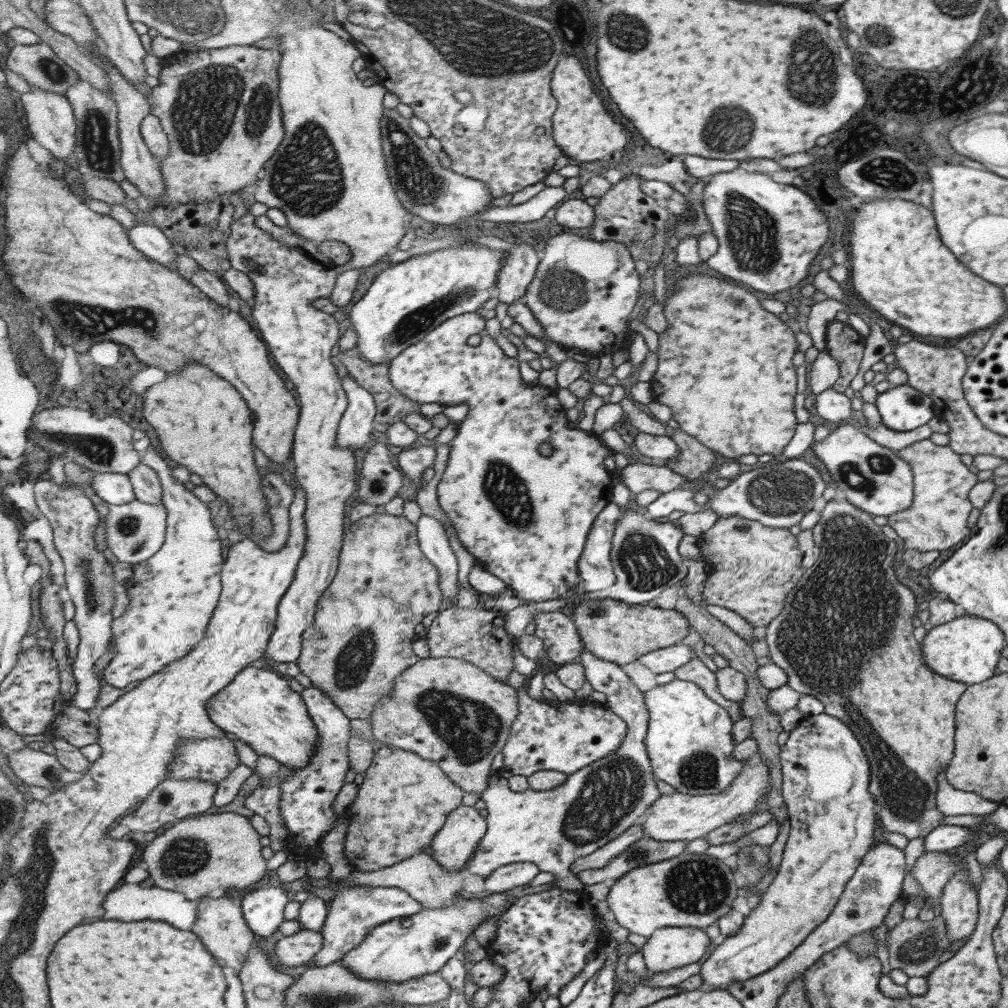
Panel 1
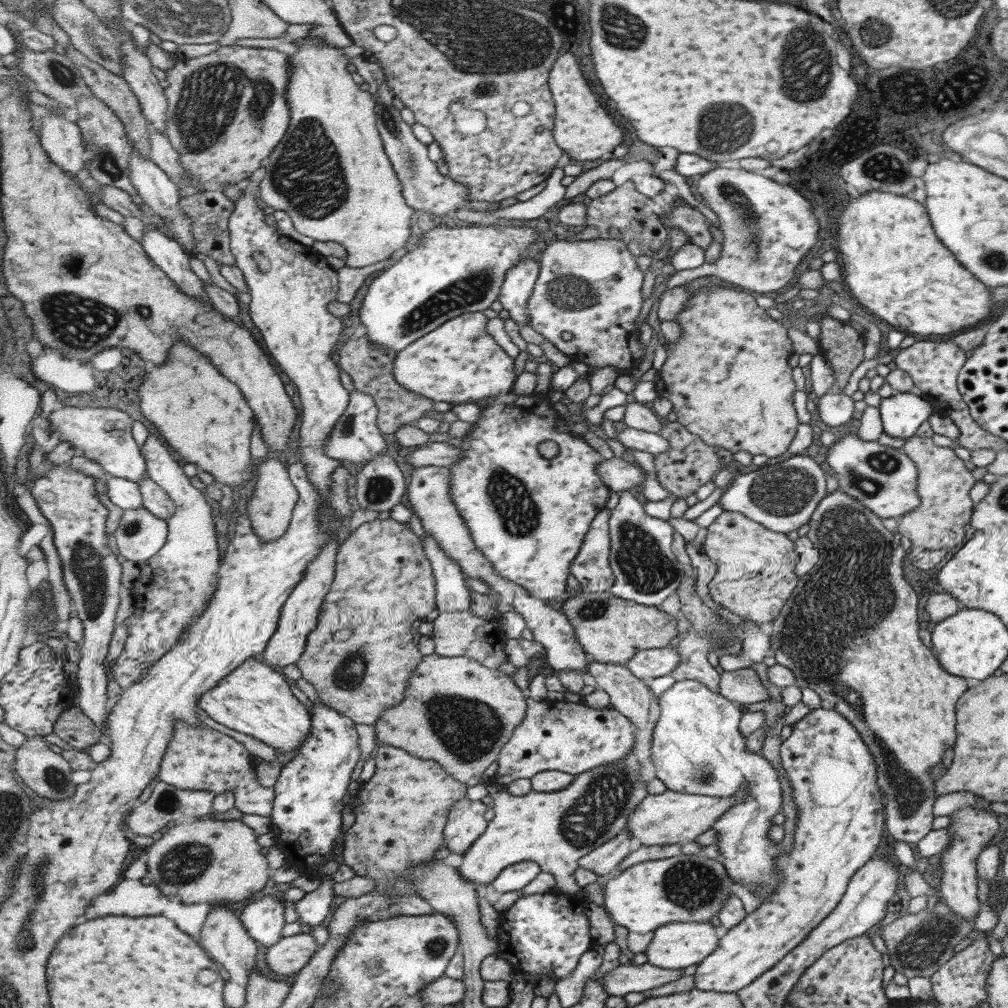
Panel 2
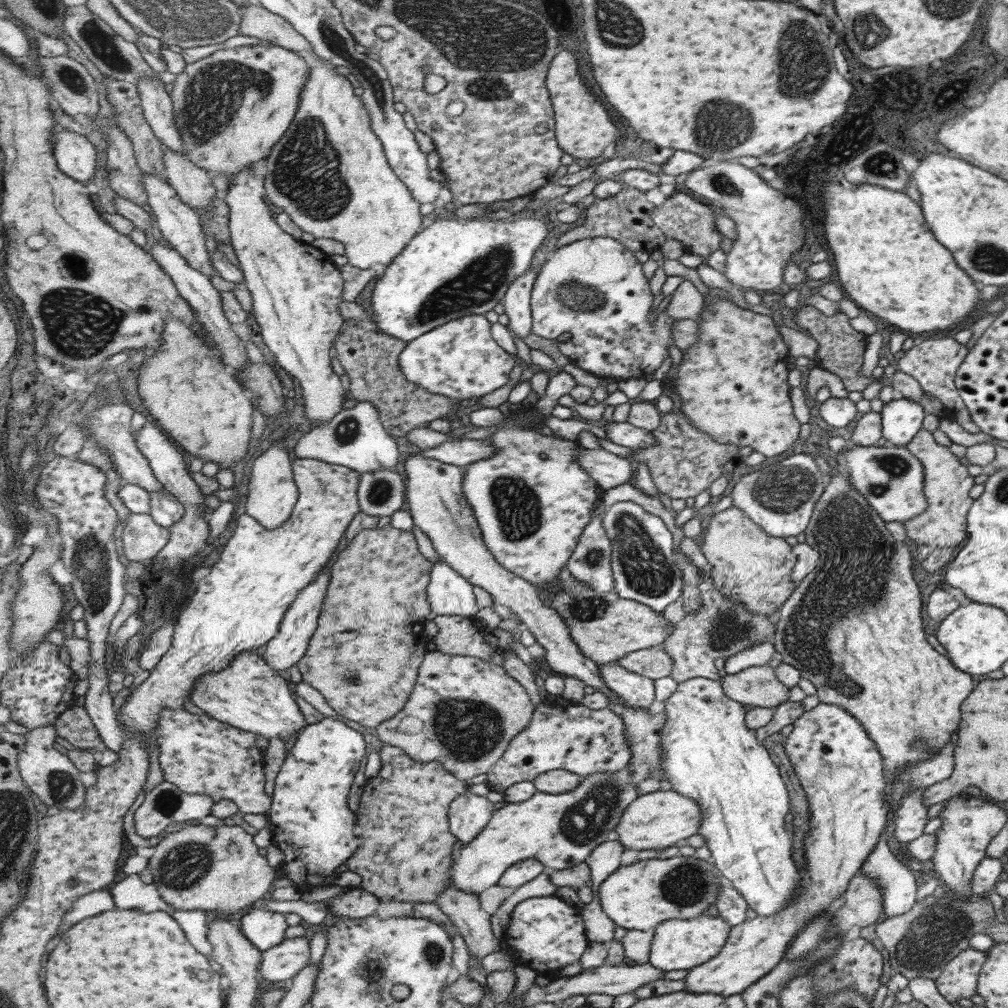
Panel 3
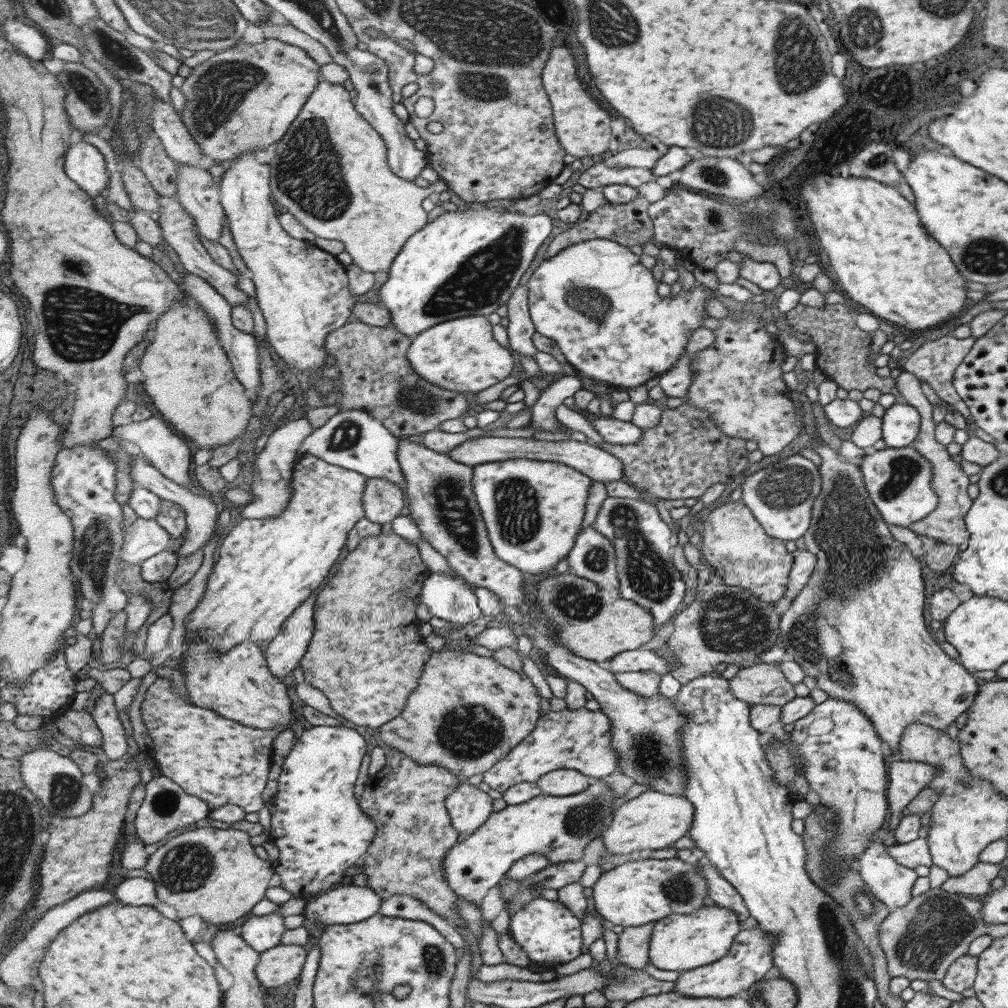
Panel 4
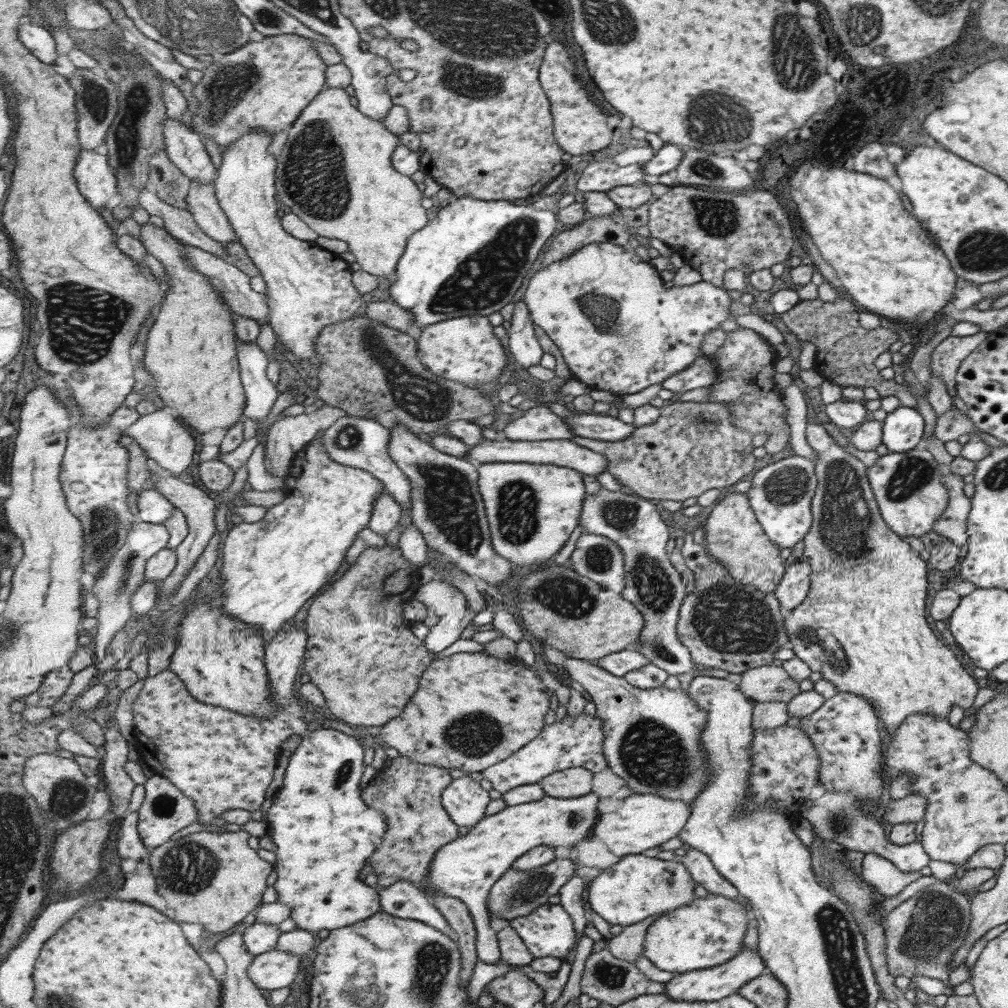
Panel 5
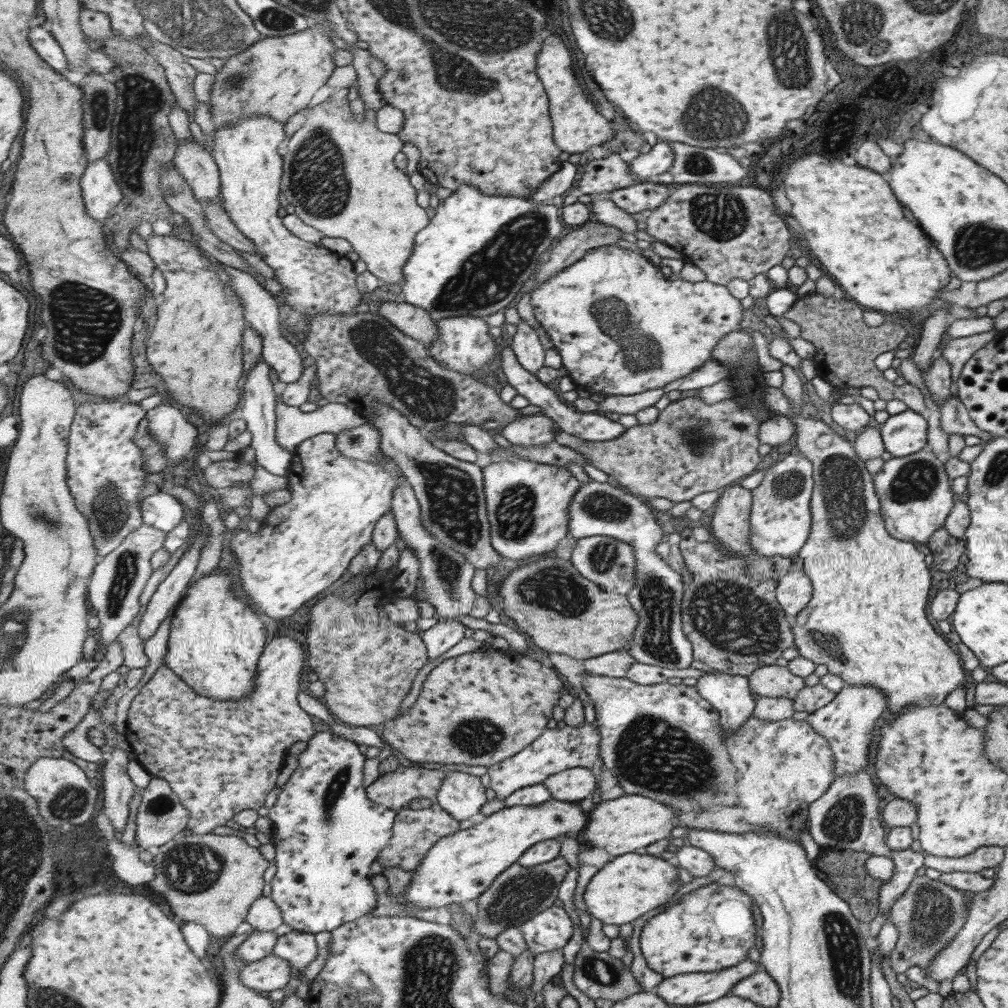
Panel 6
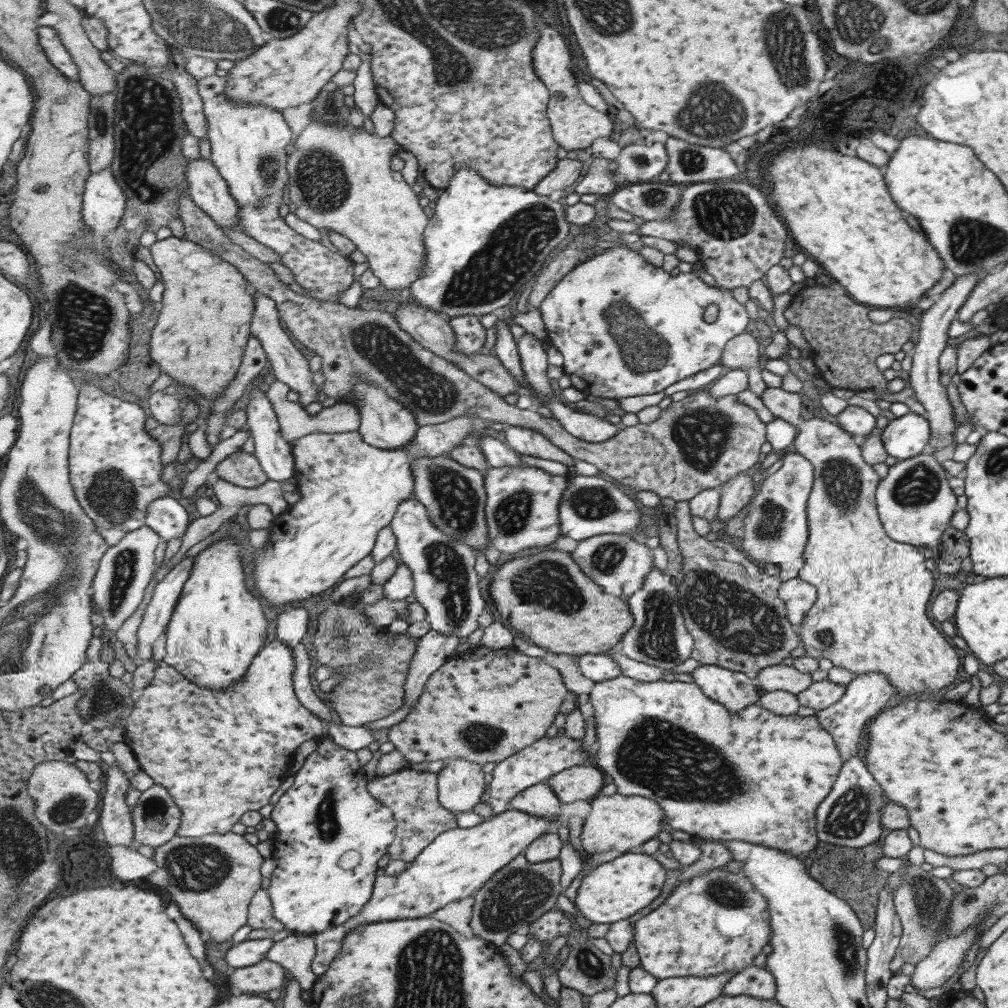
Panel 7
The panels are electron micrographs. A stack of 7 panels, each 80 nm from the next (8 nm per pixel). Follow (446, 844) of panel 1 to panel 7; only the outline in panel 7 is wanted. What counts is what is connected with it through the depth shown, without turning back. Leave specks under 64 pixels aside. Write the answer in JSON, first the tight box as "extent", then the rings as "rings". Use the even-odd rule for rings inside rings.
{"extent":[439,759,487,814],"rings":[[[451,759],[439,772],[439,798],[453,814],[471,812],[485,794],[487,780],[483,764]]]}

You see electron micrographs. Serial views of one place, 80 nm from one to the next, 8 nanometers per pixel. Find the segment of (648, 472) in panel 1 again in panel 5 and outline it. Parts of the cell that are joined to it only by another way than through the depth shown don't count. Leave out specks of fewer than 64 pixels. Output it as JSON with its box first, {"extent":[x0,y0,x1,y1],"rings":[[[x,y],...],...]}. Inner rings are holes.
{"extent":[466,437,608,477],"rings":[[[498,437],[495,440],[485,439],[483,442],[471,447],[466,454],[469,461],[478,463],[496,462],[526,462],[539,464],[552,464],[557,467],[567,467],[581,472],[584,476],[599,477],[601,473],[608,470],[608,458],[590,448],[582,447],[571,439],[565,440],[544,440],[544,441],[516,441],[505,437]]]}

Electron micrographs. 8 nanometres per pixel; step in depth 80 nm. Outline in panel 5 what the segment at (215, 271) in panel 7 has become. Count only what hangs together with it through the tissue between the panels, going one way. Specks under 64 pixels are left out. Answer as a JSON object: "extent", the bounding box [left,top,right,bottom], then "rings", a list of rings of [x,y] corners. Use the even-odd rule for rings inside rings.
{"extent":[140,221,247,434],"rings":[[[148,221],[140,226],[141,241],[146,246],[146,250],[151,252],[153,256],[156,256],[165,266],[167,274],[169,274],[171,280],[168,282],[171,286],[170,292],[166,296],[166,300],[162,302],[161,306],[156,309],[155,321],[148,332],[148,338],[145,343],[145,357],[143,359],[146,370],[152,374],[152,378],[156,381],[156,391],[159,401],[161,401],[166,408],[172,409],[171,414],[177,418],[182,418],[185,424],[193,427],[193,430],[200,434],[207,434],[214,428],[226,428],[228,429],[239,424],[245,419],[245,410],[247,404],[246,390],[242,383],[242,367],[239,364],[238,359],[238,346],[237,340],[237,314],[230,307],[230,303],[225,301],[225,298],[211,285],[211,279],[207,275],[203,275],[202,272],[198,272],[194,268],[194,264],[190,262],[190,259],[186,257],[186,250],[184,250],[183,241],[179,241],[174,235],[172,235],[166,228],[162,229],[155,224],[151,224]]]}

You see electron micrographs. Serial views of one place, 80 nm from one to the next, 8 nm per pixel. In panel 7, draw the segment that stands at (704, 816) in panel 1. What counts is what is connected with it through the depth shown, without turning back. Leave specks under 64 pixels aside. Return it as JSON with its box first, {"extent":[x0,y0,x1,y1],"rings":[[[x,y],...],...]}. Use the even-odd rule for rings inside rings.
{"extent":[580,792,666,854],"rings":[[[619,792],[614,795],[597,797],[591,800],[592,811],[584,820],[580,840],[583,850],[589,854],[629,853],[632,848],[657,838],[666,823],[665,809],[651,798],[630,797]]]}

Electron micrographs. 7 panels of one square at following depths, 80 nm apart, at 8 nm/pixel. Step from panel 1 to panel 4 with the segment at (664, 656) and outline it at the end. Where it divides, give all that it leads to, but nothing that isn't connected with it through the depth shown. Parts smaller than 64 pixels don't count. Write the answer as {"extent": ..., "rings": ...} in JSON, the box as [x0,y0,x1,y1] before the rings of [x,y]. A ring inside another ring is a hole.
{"extent":[605,650,670,674],"rings":[[[631,650],[618,654],[613,660],[608,661],[605,667],[611,672],[627,672],[652,670],[657,674],[670,672],[670,662],[659,653],[651,650]]]}

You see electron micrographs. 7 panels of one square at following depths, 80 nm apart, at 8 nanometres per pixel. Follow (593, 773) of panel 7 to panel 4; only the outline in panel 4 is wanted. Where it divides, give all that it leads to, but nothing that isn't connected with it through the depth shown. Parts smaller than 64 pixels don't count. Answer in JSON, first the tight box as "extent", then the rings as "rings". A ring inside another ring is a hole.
{"extent":[537,769,592,796],"rings":[[[559,769],[545,774],[537,783],[545,795],[567,796],[587,790],[592,781],[591,776],[578,770]]]}

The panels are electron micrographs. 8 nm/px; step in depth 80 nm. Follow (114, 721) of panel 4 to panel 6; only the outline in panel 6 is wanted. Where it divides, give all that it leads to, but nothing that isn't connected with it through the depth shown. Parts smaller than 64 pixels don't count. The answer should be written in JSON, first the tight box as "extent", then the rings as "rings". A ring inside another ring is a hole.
{"extent":[102,748,138,841],"rings":[[[121,748],[113,749],[112,757],[103,763],[102,768],[103,807],[119,841],[126,831],[130,813],[133,811],[131,801],[138,790],[127,774],[129,761],[131,758],[128,752]]]}

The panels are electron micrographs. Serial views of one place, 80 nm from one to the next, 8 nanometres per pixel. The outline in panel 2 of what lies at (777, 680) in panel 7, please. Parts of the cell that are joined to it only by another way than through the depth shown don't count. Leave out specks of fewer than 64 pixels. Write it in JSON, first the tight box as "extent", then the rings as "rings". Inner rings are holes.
{"extent":[717,669,767,706],"rings":[[[752,669],[723,671],[717,679],[718,694],[731,702],[744,706],[764,701],[767,690],[759,683]]]}

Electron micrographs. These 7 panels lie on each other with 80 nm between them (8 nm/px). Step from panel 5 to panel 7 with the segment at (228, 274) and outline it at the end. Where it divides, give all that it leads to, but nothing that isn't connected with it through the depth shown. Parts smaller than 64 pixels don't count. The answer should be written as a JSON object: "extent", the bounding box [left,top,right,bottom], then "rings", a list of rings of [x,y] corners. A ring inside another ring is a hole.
{"extent":[251,290,320,406],"rings":[[[257,290],[254,292],[254,295],[257,306],[254,310],[254,320],[251,323],[251,330],[261,341],[267,353],[274,376],[281,382],[288,384],[293,391],[296,391],[300,395],[299,404],[307,406],[307,404],[319,402],[317,400],[317,391],[320,387],[314,384],[314,374],[311,373],[311,368],[309,368],[309,360],[305,358],[301,350],[297,349],[295,342],[291,340],[291,336],[283,330],[278,304],[271,297]]]}

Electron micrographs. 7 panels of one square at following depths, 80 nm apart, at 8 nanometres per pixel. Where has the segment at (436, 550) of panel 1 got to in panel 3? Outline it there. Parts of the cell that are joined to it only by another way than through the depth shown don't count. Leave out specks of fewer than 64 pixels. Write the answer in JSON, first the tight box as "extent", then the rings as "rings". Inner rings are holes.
{"extent":[427,557,481,618],"rings":[[[441,557],[433,566],[427,590],[431,610],[438,616],[475,618],[481,610],[472,582]]]}

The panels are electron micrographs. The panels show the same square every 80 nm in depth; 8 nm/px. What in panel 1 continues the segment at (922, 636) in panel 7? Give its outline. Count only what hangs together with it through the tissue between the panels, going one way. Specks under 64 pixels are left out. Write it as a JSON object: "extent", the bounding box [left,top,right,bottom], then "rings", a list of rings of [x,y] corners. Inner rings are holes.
{"extent":[761,500,966,840],"rings":[[[830,500],[819,512],[819,521],[811,529],[813,544],[819,550],[819,557],[815,564],[804,569],[804,573],[795,583],[795,586],[786,594],[781,613],[770,622],[761,634],[767,644],[770,662],[776,664],[787,675],[786,685],[801,694],[809,694],[817,698],[824,706],[824,713],[838,718],[855,735],[857,742],[862,746],[863,753],[866,754],[867,762],[870,766],[870,781],[867,792],[873,797],[875,803],[874,813],[876,818],[882,822],[886,831],[902,834],[907,840],[924,837],[931,832],[933,827],[939,826],[944,814],[941,814],[936,807],[937,781],[939,774],[946,770],[948,762],[952,758],[954,750],[954,728],[955,728],[955,703],[966,689],[966,685],[955,682],[944,676],[935,674],[926,667],[922,661],[920,644],[913,637],[912,620],[916,615],[915,596],[911,590],[901,586],[895,580],[893,573],[893,556],[898,551],[897,542],[888,540],[881,532],[881,526],[873,523],[873,516],[859,510],[850,503],[836,502]]]}

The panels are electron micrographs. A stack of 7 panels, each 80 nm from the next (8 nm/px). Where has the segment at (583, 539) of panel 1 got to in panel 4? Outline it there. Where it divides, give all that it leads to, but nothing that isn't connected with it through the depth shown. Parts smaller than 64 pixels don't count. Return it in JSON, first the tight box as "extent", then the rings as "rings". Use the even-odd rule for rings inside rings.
{"extent":[406,316,591,576],"rings":[[[486,316],[456,318],[431,327],[414,338],[412,347],[406,355],[417,374],[437,386],[442,386],[443,390],[448,388],[456,392],[477,393],[503,382],[505,378],[509,378],[517,359],[509,346],[503,347],[493,338],[493,325]],[[515,457],[474,466],[475,495],[483,511],[485,525],[489,526],[491,543],[499,559],[509,562],[523,572],[547,576],[557,562],[565,560],[575,547],[575,540],[585,520],[585,508],[591,494],[591,478],[575,467],[557,461],[542,461]]]}

